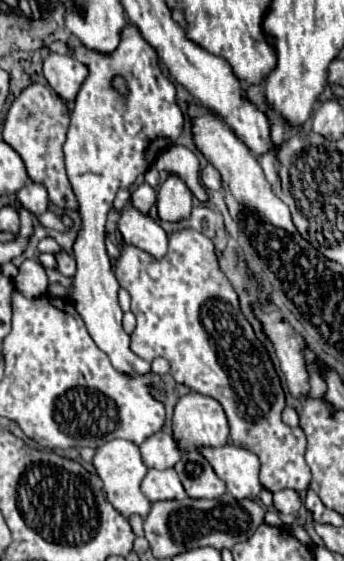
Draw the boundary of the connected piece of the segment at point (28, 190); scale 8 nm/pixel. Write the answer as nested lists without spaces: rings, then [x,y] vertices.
[[[26,182],[20,190],[18,190],[18,200],[22,202],[24,208],[28,208],[32,214],[44,214],[46,208],[48,208],[48,192],[42,184],[36,184],[36,182]]]

